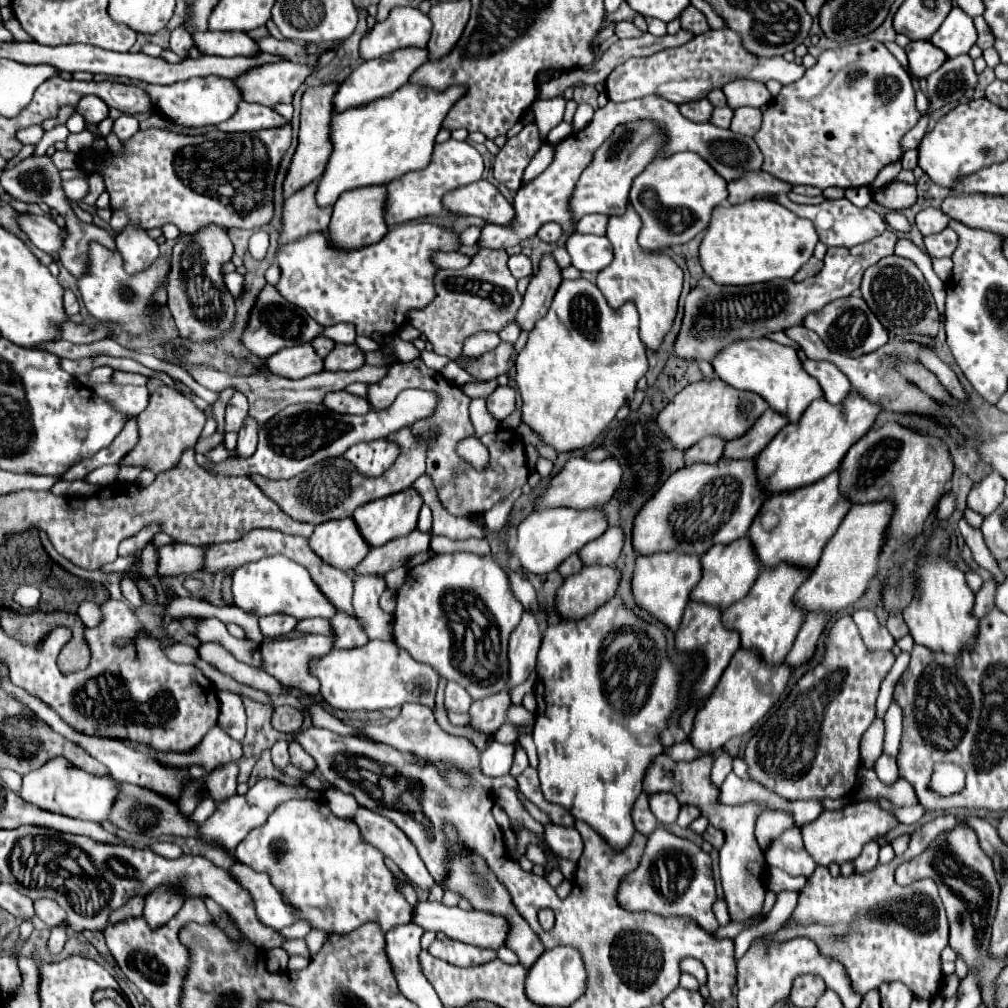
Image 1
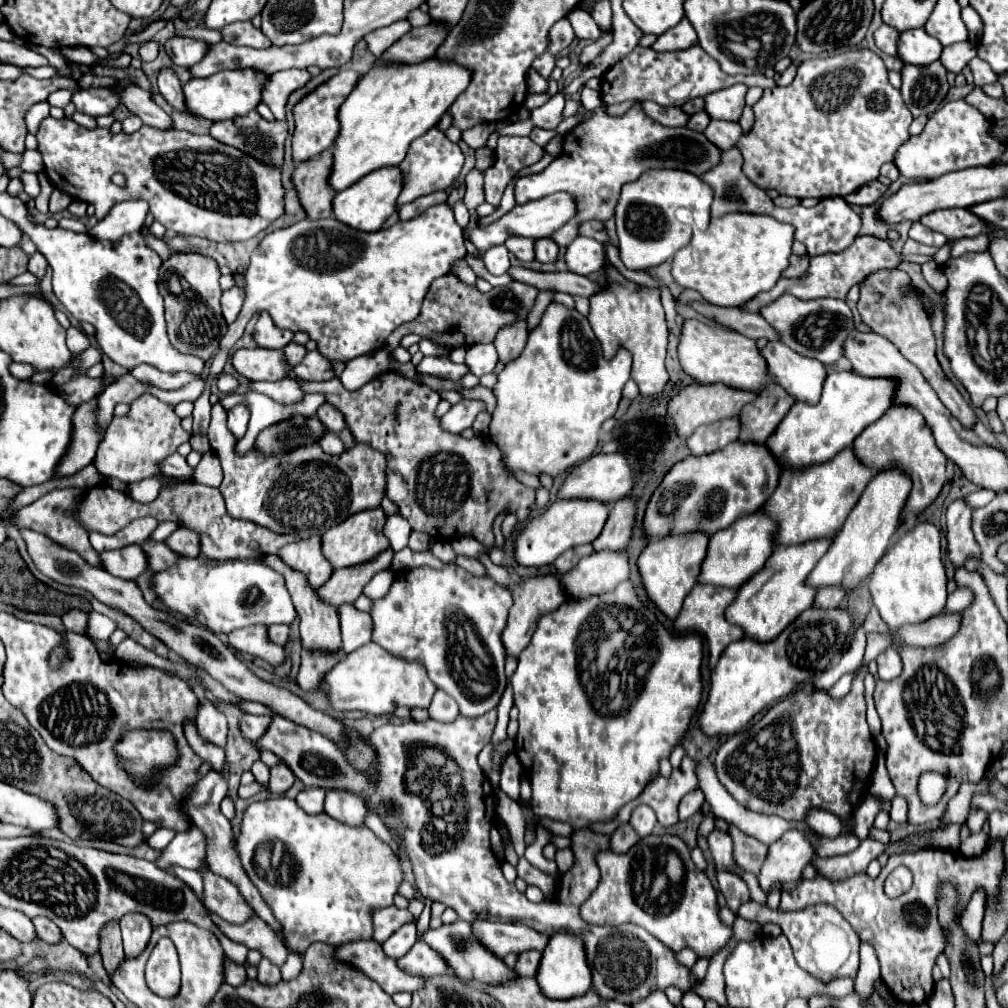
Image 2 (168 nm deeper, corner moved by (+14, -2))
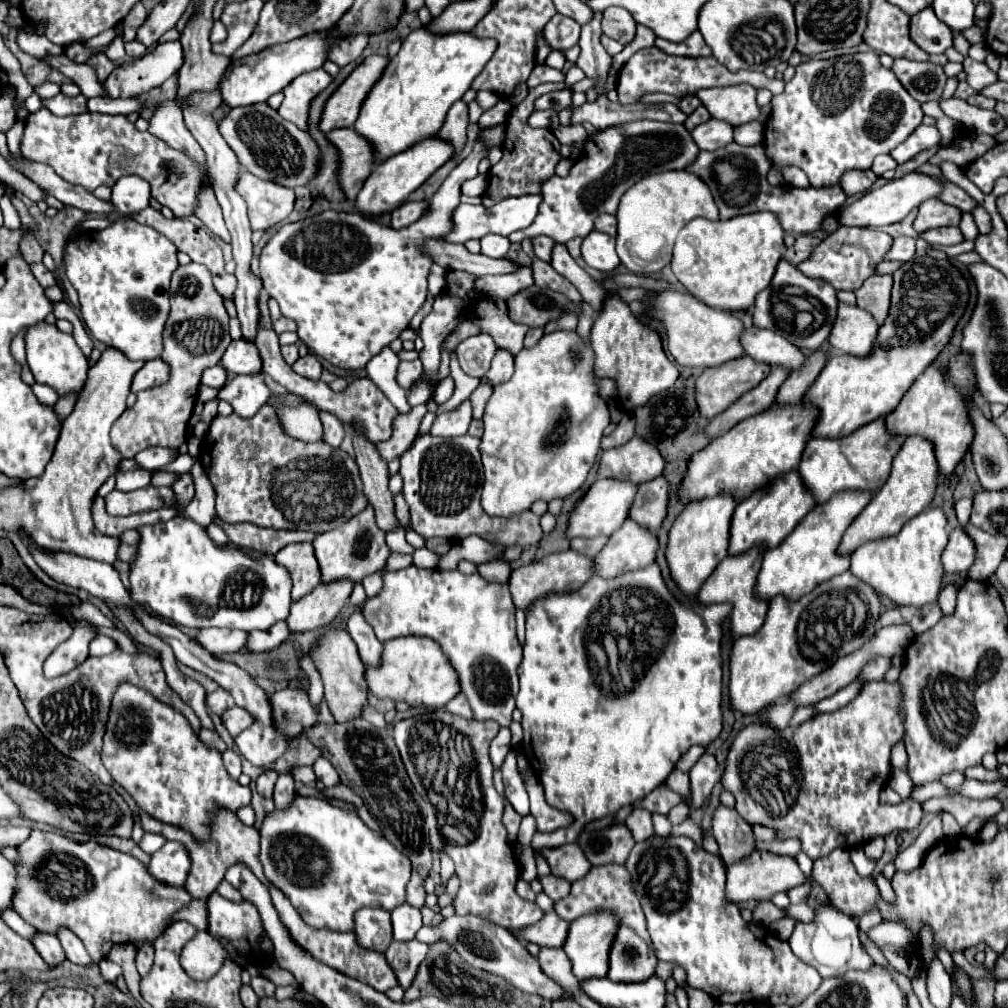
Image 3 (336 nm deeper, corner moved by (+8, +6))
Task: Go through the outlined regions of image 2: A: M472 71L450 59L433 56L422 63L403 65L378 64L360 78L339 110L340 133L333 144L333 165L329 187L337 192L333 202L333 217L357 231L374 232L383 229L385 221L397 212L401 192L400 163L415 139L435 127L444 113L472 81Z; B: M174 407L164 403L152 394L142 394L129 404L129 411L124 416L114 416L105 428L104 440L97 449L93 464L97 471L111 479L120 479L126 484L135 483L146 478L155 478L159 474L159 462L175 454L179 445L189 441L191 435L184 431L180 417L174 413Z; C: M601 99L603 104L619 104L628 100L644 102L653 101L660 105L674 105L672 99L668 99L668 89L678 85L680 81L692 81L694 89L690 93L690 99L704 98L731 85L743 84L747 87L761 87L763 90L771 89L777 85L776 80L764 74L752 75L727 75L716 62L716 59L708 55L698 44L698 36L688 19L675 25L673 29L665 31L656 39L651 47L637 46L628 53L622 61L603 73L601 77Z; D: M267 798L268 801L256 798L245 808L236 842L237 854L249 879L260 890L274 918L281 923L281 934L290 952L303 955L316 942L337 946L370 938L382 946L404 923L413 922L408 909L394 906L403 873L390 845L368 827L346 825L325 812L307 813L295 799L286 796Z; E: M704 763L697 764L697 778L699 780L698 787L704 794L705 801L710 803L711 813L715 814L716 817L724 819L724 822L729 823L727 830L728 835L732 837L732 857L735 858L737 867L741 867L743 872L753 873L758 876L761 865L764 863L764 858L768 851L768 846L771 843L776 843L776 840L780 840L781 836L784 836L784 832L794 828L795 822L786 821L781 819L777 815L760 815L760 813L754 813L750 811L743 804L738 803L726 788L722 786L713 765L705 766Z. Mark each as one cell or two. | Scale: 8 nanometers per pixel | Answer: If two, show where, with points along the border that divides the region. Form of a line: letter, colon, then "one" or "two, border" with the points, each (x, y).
A: two, border (399, 166), (383, 166), (372, 170), (356, 182), (337, 192)
B: one
C: two, border (697, 44), (685, 49), (672, 51), (657, 51), (650, 48)
D: two, border (393, 905), (383, 906), (371, 915), (372, 937)
E: two, border (729, 825), (737, 826), (743, 832), (753, 836), (767, 846)

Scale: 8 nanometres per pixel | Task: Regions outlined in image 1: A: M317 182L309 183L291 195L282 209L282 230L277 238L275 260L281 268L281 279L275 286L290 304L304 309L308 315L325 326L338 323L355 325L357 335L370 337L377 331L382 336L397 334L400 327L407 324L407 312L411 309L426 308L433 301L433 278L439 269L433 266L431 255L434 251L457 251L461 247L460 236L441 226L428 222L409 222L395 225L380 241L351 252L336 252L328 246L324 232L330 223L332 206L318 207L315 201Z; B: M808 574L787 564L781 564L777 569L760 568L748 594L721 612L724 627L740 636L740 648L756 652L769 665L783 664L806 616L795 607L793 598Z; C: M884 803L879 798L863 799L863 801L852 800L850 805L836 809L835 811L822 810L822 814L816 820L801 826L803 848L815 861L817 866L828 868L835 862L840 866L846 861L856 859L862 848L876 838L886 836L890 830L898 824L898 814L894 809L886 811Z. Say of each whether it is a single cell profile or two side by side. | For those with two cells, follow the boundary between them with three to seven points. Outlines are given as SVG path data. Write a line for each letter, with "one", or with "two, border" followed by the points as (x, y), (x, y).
A: two, border (322, 232), (311, 232), (277, 248)
B: one
C: one

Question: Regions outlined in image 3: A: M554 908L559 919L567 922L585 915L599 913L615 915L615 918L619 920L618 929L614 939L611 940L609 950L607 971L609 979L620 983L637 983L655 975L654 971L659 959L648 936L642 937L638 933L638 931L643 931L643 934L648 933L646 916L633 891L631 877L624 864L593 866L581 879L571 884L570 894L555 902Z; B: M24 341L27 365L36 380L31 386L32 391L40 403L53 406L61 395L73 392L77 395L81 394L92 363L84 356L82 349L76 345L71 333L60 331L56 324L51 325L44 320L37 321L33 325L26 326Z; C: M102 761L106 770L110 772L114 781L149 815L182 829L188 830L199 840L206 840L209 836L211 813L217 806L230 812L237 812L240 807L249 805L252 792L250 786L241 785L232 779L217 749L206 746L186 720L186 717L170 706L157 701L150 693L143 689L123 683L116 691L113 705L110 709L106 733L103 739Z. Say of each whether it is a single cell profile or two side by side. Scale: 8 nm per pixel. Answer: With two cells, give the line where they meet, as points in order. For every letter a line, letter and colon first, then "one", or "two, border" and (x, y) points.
A: one
B: two, border (36, 382), (49, 384), (59, 396)
C: one

